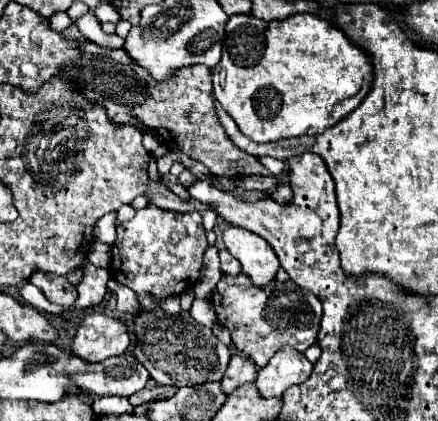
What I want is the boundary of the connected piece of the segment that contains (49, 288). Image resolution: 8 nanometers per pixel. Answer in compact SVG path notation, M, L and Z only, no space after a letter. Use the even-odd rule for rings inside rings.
M33 271L29 283L37 285L45 297L61 307L71 307L77 301L77 289L65 275L55 275L47 271Z

